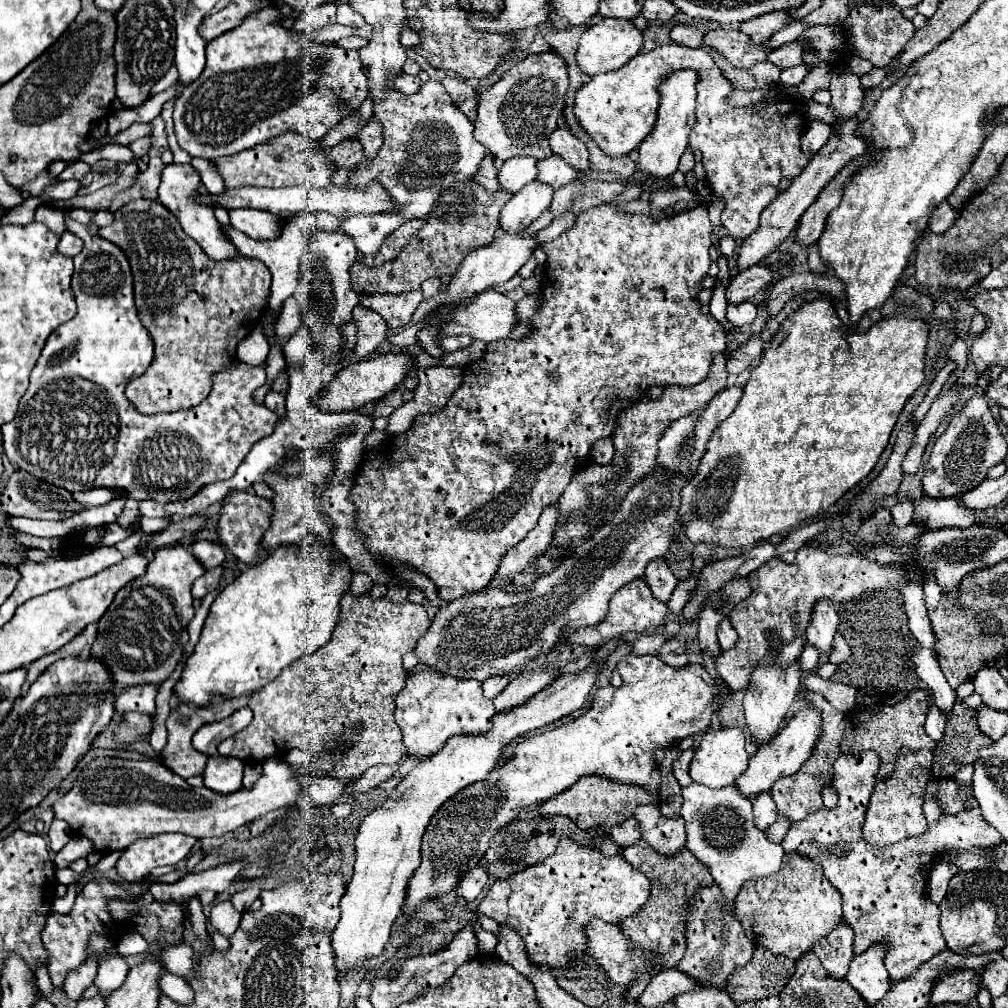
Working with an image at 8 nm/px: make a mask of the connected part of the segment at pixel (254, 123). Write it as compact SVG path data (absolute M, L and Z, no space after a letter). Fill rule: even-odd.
M270 5L250 13L242 23L212 39L206 45L206 69L196 83L190 83L174 105L174 129L178 143L192 157L216 159L254 147L286 131L298 131L308 139L322 139L346 111L356 111L368 97L366 75L358 51L346 51L338 45L312 43L296 29L284 29L278 7Z

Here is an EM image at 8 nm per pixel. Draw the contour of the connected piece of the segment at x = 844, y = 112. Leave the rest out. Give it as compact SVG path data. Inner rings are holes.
M836 67L832 73L834 73L830 83L832 107L836 107L838 111L838 117L834 119L834 123L840 123L852 117L862 107L864 91L860 85L860 77L848 71L846 67Z

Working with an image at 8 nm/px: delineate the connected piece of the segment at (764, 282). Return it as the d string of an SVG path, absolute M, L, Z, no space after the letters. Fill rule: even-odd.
M752 265L750 269L738 273L732 283L728 285L728 291L726 291L726 301L728 303L742 303L750 297L754 297L760 289L768 287L776 277L776 271L764 267L764 265Z

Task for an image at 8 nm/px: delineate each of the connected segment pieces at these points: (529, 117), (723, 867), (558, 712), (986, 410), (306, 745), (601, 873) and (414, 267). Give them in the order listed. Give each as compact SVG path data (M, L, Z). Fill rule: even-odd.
M556 51L530 55L508 69L502 79L478 95L478 117L474 121L474 137L498 161L516 155L546 159L552 155L548 135L556 129L568 93L568 65Z
M698 783L682 789L682 819L686 821L688 843L686 849L692 851L702 863L708 865L716 885L722 891L720 911L730 913L736 901L736 895L744 881L752 877L774 875L784 865L784 849L776 843L770 843L766 835L754 825L752 803L748 797L740 795L736 785L722 789L710 789Z
M594 665L580 673L570 673L548 685L540 695L534 695L530 703L516 711L506 711L506 715L496 715L492 731L488 735L460 735L446 741L446 745L432 757L420 761L406 777L398 781L394 791L388 795L378 811L372 811L360 825L356 835L356 863L354 875L348 889L340 901L340 921L332 931L332 949L336 961L336 981L342 983L352 971L356 971L366 961L378 957L388 941L392 923L402 913L406 897L408 875L420 865L420 841L430 817L438 811L460 789L484 781L492 771L502 765L504 749L512 739L540 729L578 711L598 675Z
M970 397L964 407L954 415L952 423L948 425L946 433L940 435L932 447L930 459L924 465L924 477L922 477L922 489L932 499L942 497L958 497L964 491L970 491L972 487L978 487L986 479L986 471L998 463L1002 463L1006 457L1006 441L1002 439L998 425L994 421L994 415L990 411L990 401L986 397Z
M346 593L340 601L340 621L332 631L332 639L312 655L290 663L264 691L256 691L256 695L248 695L248 699L228 699L228 703L216 703L216 707L208 709L176 705L166 721L168 743L164 747L164 765L182 779L202 775L208 755L192 747L192 735L202 725L220 721L240 707L250 707L254 719L246 729L218 745L218 753L224 757L240 757L244 761L264 761L268 757L284 759L292 747L320 755L332 735L360 725L364 729L352 735L348 759L332 771L332 777L346 781L362 777L372 765L398 763L406 755L402 733L394 721L394 697L404 689L408 675L402 667L402 659L408 651L414 651L418 639L430 625L432 621L426 609L412 601L396 605L388 599L372 601L368 595L356 599Z
M592 827L588 831L592 833L590 847L578 845L572 837L562 837L554 855L546 857L542 863L532 865L532 867L528 867L528 869L524 869L524 871L520 871L520 873L516 873L504 881L496 881L490 887L490 891L486 893L486 897L474 909L476 917L486 915L498 923L508 923L508 927L514 929L524 939L530 961L540 965L540 967L544 967L544 963L546 963L550 969L568 971L580 955L588 955L586 953L588 951L586 927L590 925L590 921L604 919L606 923L618 925L626 917L634 915L646 903L646 899L650 895L650 889L652 889L650 881L646 879L644 873L630 867L622 853L608 857L600 851L606 829L604 827Z
M466 179L466 181L456 181L452 183L450 189L444 191L444 195L438 197L438 203L434 203L434 209L428 213L428 217L424 219L424 225L412 235L410 243L400 251L400 255L396 259L392 259L390 263L384 263L380 267L368 267L364 263L355 262L350 268L351 286L356 293L364 293L364 295L372 295L372 293L408 293L408 291L416 291L420 289L422 281L426 281L428 277L442 277L442 275L456 275L456 271L460 269L460 263L464 261L464 257L468 255L468 251L474 251L476 247L488 245L496 231L500 229L500 211L504 207L504 203L510 199L512 195L508 191L486 191L480 183L476 183L474 179Z

